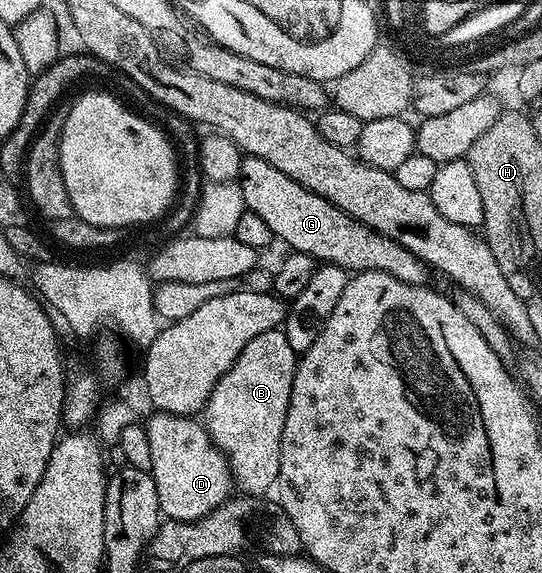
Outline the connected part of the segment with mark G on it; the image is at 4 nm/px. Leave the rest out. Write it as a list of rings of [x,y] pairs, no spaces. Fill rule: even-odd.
[[[245,156],[240,163],[238,184],[245,210],[261,217],[266,227],[270,227],[273,238],[277,242],[285,241],[291,252],[305,253],[317,263],[337,265],[353,274],[367,273],[373,269],[394,275],[396,279],[402,279],[402,283],[411,285],[423,285],[429,280],[428,266],[406,251],[406,247],[349,217],[325,197],[319,197],[290,179],[290,175],[282,175],[282,171],[266,163],[266,159]]]

